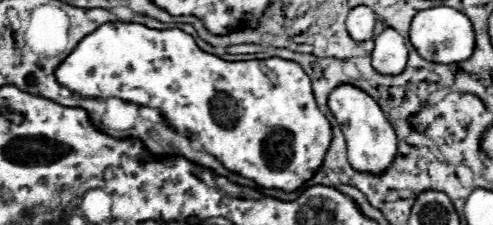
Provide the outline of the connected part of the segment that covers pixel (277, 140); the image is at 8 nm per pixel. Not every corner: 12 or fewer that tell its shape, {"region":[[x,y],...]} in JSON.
{"region":[[104,23],[56,67],[154,107],[228,171],[296,191],[332,141],[286,59]]}

